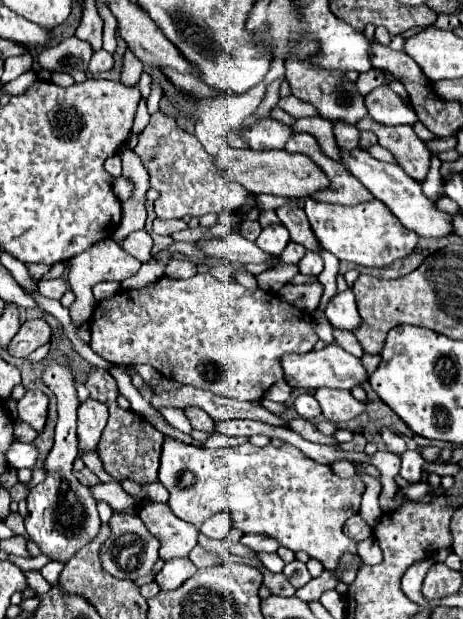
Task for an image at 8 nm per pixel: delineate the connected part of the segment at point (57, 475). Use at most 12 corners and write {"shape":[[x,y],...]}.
{"shape":[[50,360],[42,382],[58,398],[46,478],[26,502],[30,540],[68,562],[100,530],[78,458],[74,374]]}

